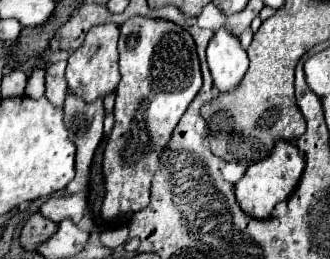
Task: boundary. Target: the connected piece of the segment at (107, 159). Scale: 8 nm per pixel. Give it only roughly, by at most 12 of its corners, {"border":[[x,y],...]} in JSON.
{"border":[[120,26],[102,220],[140,212],[202,88],[192,36]]}

